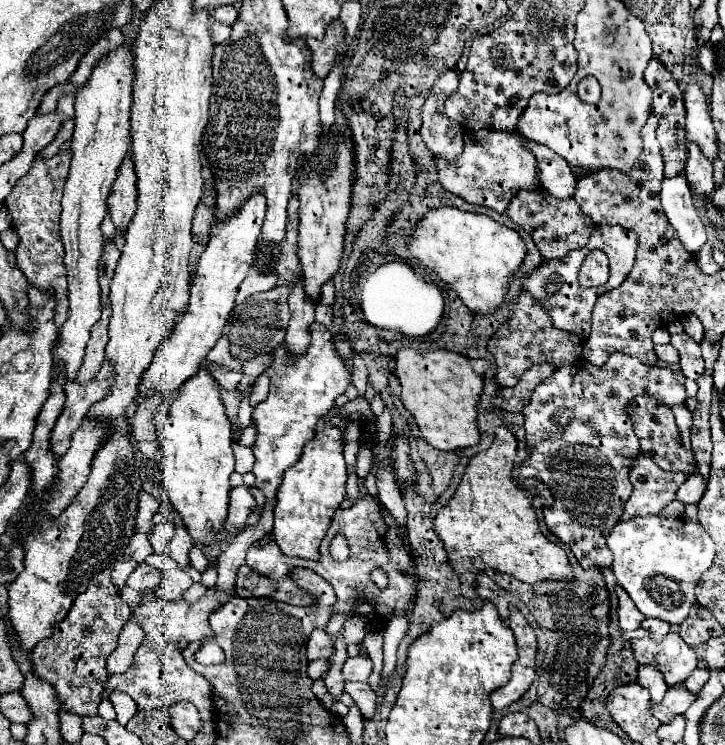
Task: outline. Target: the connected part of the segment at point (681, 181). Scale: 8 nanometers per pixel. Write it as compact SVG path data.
M684 175L662 181L662 207L668 217L668 223L674 227L676 237L688 253L698 253L706 243L704 223L694 207L692 193Z

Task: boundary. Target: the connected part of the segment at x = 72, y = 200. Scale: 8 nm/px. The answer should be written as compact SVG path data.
M122 45L122 49L112 51L96 65L88 83L80 87L76 93L76 129L72 139L72 167L64 185L62 217L60 217L60 237L64 243L64 265L68 271L68 297L70 297L70 315L66 323L60 327L60 361L64 361L66 379L76 379L76 373L84 359L84 347L90 339L90 329L100 319L98 259L102 255L102 243L104 243L100 223L108 215L106 199L110 193L110 185L116 179L124 151L128 151L130 147L130 107L132 107L132 79L134 79L132 59L134 57L130 45Z

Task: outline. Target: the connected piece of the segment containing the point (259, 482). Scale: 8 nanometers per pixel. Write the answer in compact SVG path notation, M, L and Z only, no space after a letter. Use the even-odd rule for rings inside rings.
M314 323L312 325L312 343L308 353L290 359L286 347L278 347L274 353L274 365L266 369L270 375L270 393L264 403L254 409L254 423L258 429L256 445L252 447L256 463L252 473L256 475L256 487L260 487L268 497L274 497L286 469L290 469L302 453L302 447L312 439L316 433L316 425L320 419L328 417L330 409L334 407L334 399L346 391L352 383L352 375L346 369L346 359L338 355L332 333L328 327Z

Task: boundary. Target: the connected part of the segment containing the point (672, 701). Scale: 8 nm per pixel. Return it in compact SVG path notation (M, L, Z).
M684 685L680 689L670 689L660 705L652 705L652 713L658 717L660 723L670 723L676 715L684 715L686 709L696 701L696 695Z

